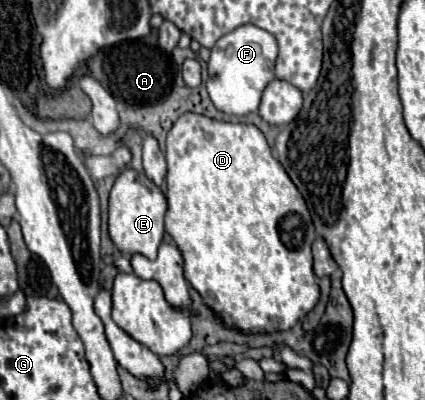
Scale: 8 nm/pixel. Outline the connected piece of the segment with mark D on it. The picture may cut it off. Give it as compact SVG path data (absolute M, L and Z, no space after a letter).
M184 112L170 128L166 138L166 162L168 162L168 176L166 176L166 232L172 236L174 244L182 252L184 258L184 276L186 280L202 294L206 304L212 310L218 310L224 318L226 326L236 326L246 332L262 332L262 330L288 330L292 328L300 318L304 318L318 302L320 288L316 284L316 276L312 272L312 242L316 238L316 230L312 226L306 202L302 200L302 194L282 168L282 164L272 156L272 150L264 138L264 134L254 124L244 122L224 122L214 120L196 112Z

